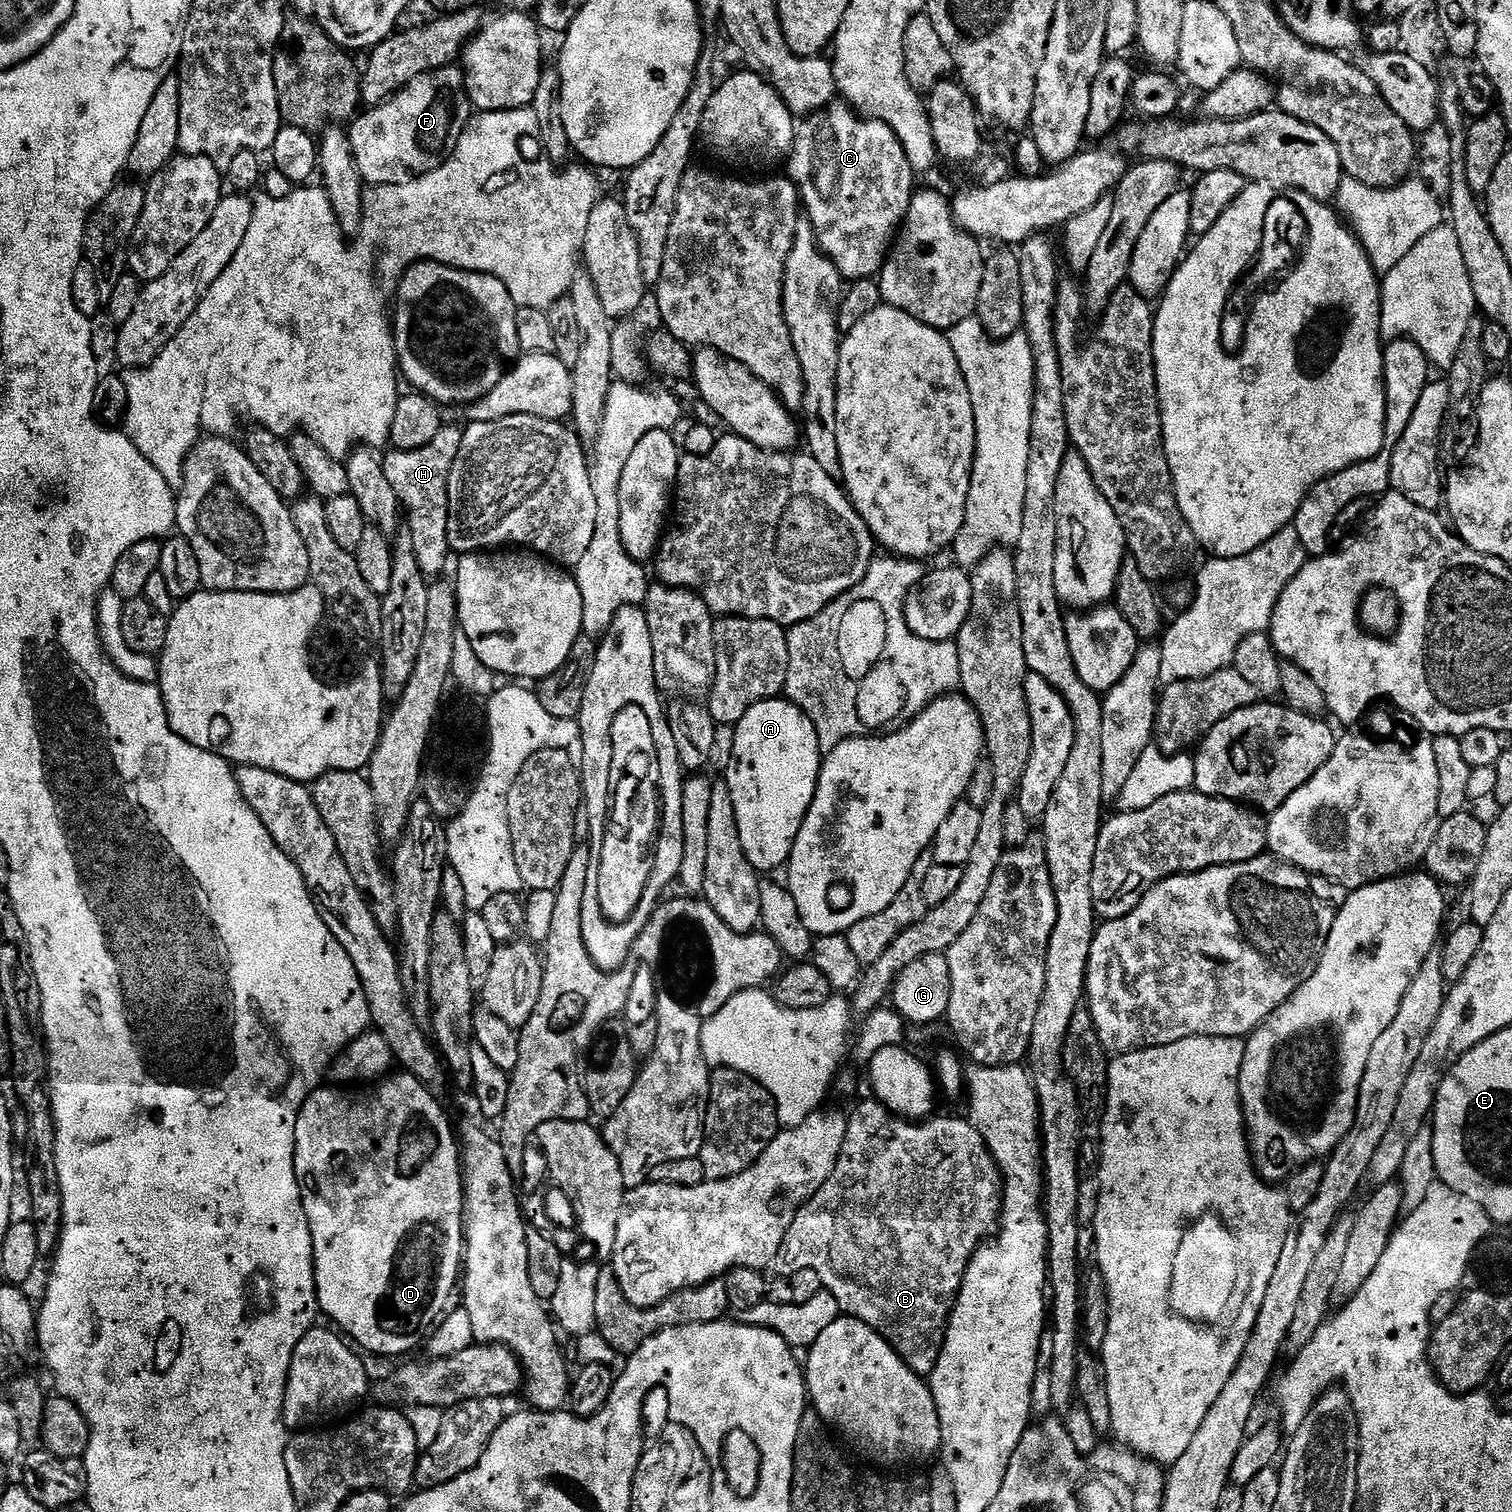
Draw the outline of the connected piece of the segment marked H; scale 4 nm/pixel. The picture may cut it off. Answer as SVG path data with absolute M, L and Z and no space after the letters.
M444 426L441 427L438 434L434 434L434 439L431 442L426 442L426 446L409 452L392 450L389 451L389 456L383 457L386 478L390 482L390 486L394 486L394 494L400 499L406 516L408 512L408 532L412 535L409 537L414 546L416 561L424 571L425 577L428 578L439 577L443 573L440 571L448 564L448 556L450 557L448 546L448 483L450 482L452 467L458 458L458 450L462 446L463 437L463 431L459 427L456 429Z

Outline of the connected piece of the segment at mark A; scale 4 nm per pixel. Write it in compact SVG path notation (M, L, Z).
M787 698L763 700L754 706L750 706L750 710L746 710L744 717L734 725L733 732L736 733L732 736L732 761L728 764L726 783L730 790L730 798L734 798L734 814L738 814L738 834L742 838L742 850L746 850L746 858L750 862L750 866L756 869L757 873L772 874L775 868L783 869L787 865L788 859L792 857L792 847L798 838L798 830L802 830L802 822L810 810L810 802L814 802L814 794L818 786L820 766L822 763L818 734L814 730L814 722L810 722L808 715L797 704L792 703Z

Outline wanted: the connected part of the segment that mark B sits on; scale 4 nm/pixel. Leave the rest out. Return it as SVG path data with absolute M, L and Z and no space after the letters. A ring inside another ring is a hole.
M867 1098L848 1116L848 1133L840 1151L838 1162L826 1183L818 1189L811 1200L807 1200L800 1208L800 1213L794 1218L790 1230L786 1230L786 1238L782 1242L780 1252L776 1255L775 1271L781 1272L785 1278L791 1278L798 1270L813 1268L823 1279L823 1287L838 1302L856 1304L855 1320L866 1322L866 1326L874 1329L879 1336L891 1344L894 1351L910 1365L920 1376L931 1377L934 1366L940 1357L944 1345L944 1331L948 1328L948 1315L952 1313L957 1303L956 1296L961 1295L960 1283L964 1280L964 1271L976 1249L993 1235L1000 1222L1000 1205L1002 1203L1002 1177L1000 1168L992 1156L992 1151L984 1144L980 1129L967 1119L955 1120L952 1116L940 1116L925 1119L923 1122L913 1122L903 1116L898 1116L884 1107L879 1100Z

